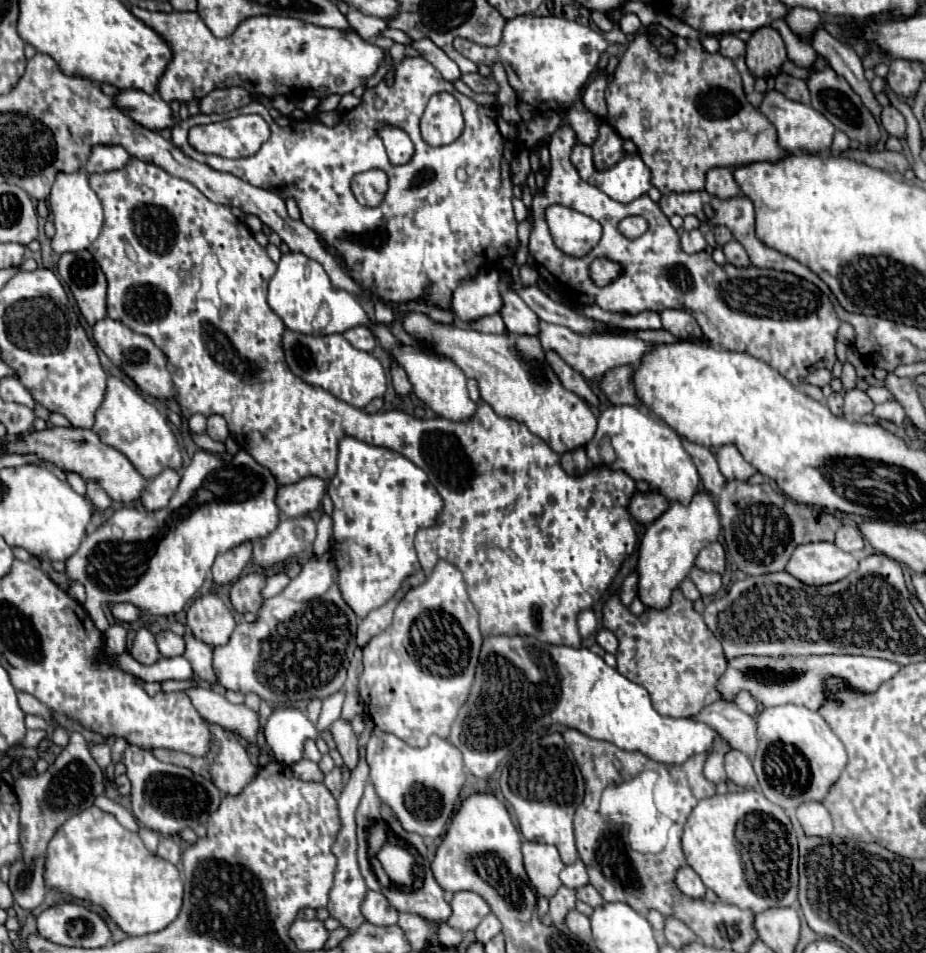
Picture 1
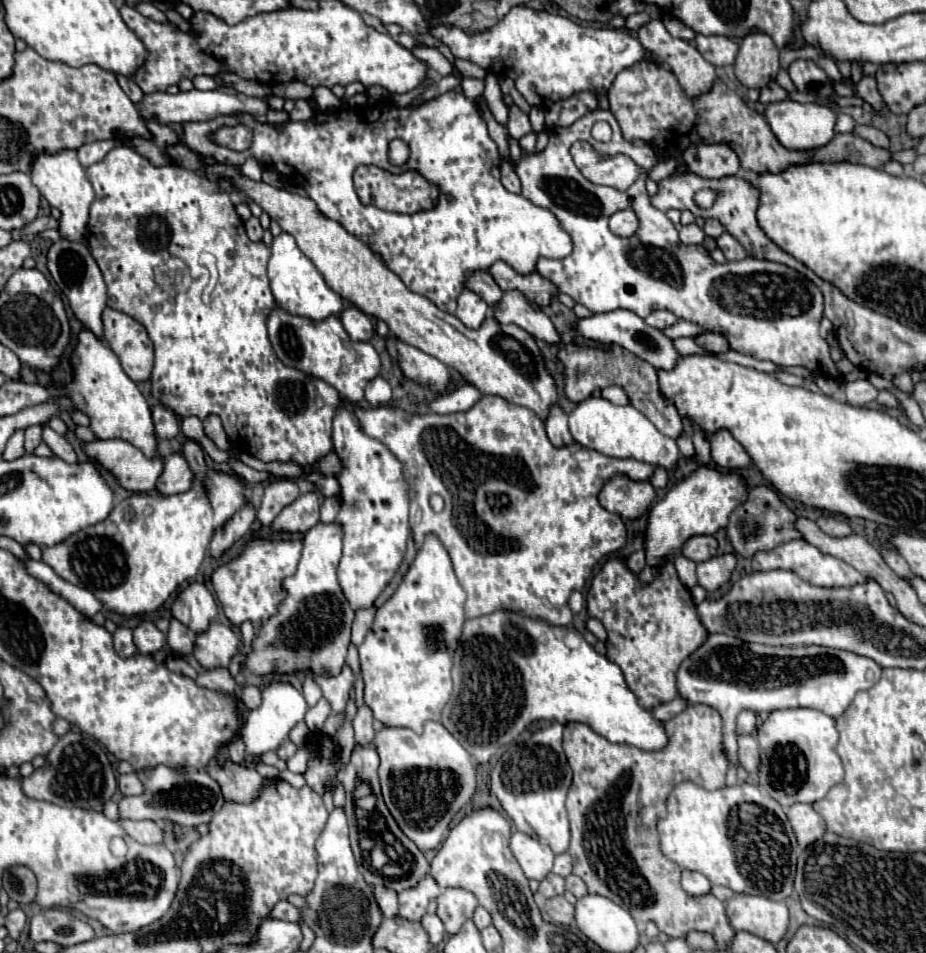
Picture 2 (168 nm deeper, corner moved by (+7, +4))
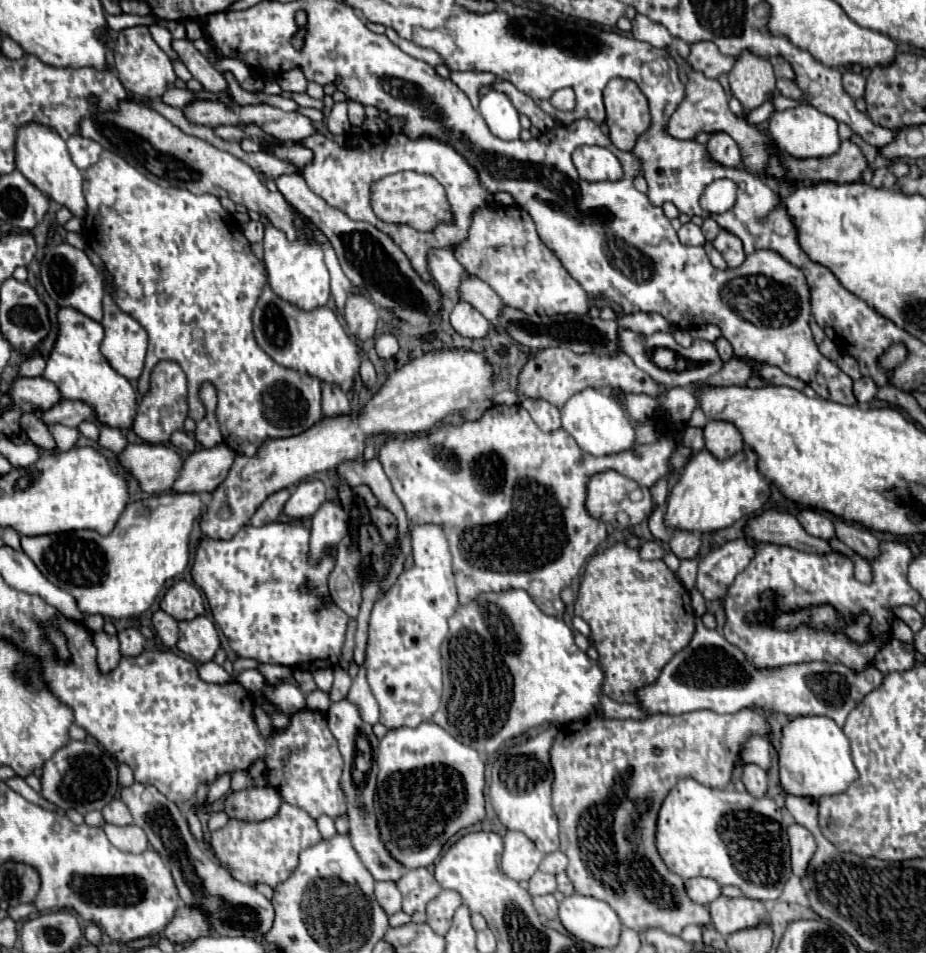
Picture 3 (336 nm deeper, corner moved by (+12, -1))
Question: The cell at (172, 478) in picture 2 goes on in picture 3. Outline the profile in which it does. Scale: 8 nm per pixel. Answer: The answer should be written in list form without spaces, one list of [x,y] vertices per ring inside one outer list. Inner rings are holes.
[[[225,444],[197,450],[185,458],[185,464],[173,490],[209,494],[225,480],[233,460],[235,452],[229,450],[229,446]]]

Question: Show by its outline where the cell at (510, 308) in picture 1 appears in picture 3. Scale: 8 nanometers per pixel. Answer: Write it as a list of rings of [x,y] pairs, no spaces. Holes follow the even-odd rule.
[[[429,250],[429,272],[439,284],[443,296],[451,302],[459,300],[459,284],[465,268],[455,260],[451,250]]]

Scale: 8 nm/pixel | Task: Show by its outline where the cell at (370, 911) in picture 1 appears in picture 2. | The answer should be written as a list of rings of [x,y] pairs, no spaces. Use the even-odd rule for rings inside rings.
[[[374,887],[374,899],[378,901],[378,907],[382,909],[384,917],[396,917],[398,915],[398,895],[386,887]]]

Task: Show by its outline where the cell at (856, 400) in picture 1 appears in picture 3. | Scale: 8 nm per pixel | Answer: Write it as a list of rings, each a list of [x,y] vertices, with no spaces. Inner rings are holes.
[[[859,378],[853,382],[853,392],[859,400],[859,404],[865,404],[865,402],[871,402],[877,394],[877,384],[871,380],[871,378]]]

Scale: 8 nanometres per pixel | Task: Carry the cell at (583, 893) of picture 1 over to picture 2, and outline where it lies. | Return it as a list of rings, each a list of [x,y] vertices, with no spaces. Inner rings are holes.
[[[570,875],[570,877],[566,877],[566,889],[568,889],[570,893],[574,893],[578,899],[584,897],[584,895],[588,895],[586,883],[584,883],[578,875]]]

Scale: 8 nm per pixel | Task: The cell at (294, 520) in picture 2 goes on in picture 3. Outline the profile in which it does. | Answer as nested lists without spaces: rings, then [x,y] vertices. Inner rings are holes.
[[[321,480],[301,482],[285,504],[289,518],[311,518],[315,510],[325,502],[325,484]]]

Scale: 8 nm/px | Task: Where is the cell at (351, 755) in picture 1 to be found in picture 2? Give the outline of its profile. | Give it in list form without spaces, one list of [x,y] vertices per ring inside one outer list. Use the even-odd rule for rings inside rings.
[[[348,665],[336,677],[316,677],[316,683],[320,685],[324,697],[332,707],[332,713],[344,713],[348,703],[348,693],[352,689],[352,681],[354,681],[354,675]]]

